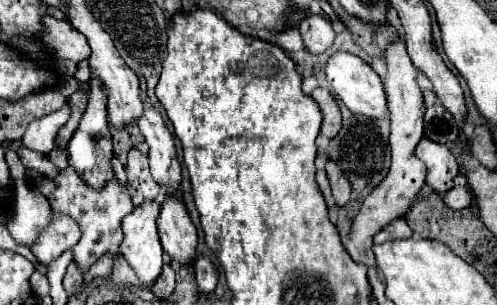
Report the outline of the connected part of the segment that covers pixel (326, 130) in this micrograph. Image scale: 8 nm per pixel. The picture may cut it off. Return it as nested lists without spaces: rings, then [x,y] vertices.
[[[317,87],[311,97],[319,103],[321,111],[323,111],[323,125],[321,125],[321,133],[325,137],[335,137],[343,125],[343,117],[341,117],[341,111],[339,111],[339,105],[335,101],[335,97],[327,91],[327,89],[321,89]]]

